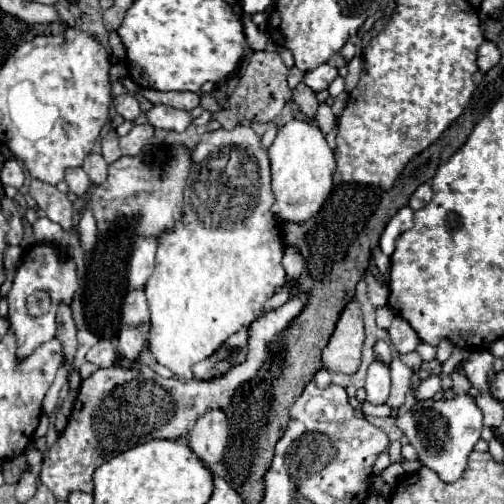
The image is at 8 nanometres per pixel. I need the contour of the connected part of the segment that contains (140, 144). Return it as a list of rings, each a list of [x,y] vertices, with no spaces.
[[[135,125],[125,137],[121,137],[121,153],[127,157],[135,157],[143,151],[143,147],[153,139],[153,127],[151,125]]]

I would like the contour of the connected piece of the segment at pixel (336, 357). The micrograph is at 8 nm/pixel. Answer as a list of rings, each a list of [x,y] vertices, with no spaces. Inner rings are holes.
[[[353,299],[341,313],[335,333],[323,349],[323,365],[329,371],[353,375],[361,365],[361,349],[365,341],[363,317],[359,303]]]

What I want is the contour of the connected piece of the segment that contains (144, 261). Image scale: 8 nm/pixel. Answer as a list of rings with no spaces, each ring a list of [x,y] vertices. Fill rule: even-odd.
[[[157,237],[137,238],[131,249],[129,258],[129,289],[145,287],[157,253]]]

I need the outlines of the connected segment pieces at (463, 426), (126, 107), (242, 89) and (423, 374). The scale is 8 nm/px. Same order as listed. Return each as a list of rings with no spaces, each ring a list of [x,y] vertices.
[[[457,395],[441,401],[417,401],[407,413],[397,415],[397,427],[407,435],[419,453],[419,463],[433,469],[443,481],[451,483],[461,477],[467,457],[481,437],[483,413],[471,395]]]
[[[129,93],[115,97],[115,109],[117,109],[117,113],[119,113],[123,119],[127,119],[127,121],[135,121],[135,119],[141,115],[139,101],[137,101],[133,95],[129,95]]]
[[[267,51],[253,53],[245,73],[239,79],[239,87],[221,107],[221,111],[215,113],[213,117],[221,123],[223,129],[233,129],[241,121],[267,123],[267,121],[275,119],[281,113],[283,105],[291,99],[291,89],[287,85],[287,73],[289,73],[289,69],[283,65],[279,53],[267,53]]]
[[[433,359],[429,363],[423,363],[421,369],[419,369],[419,377],[421,379],[427,379],[427,377],[439,375],[439,373],[441,373],[441,361],[437,361],[437,359]]]

